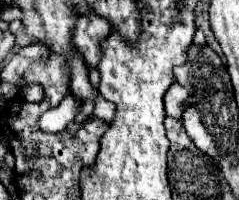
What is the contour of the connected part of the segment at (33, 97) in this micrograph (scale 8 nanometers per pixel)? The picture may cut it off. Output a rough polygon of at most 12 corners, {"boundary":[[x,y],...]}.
{"boundary":[[30,85],[22,90],[23,100],[37,103],[43,99],[43,88]]}

